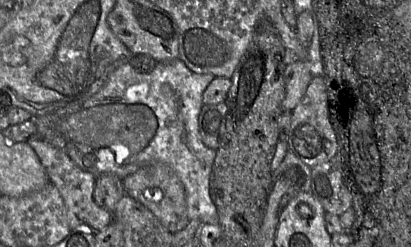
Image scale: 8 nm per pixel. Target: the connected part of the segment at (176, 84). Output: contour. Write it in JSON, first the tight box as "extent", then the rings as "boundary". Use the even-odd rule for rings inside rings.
{"extent":[34,59,218,225],"boundary":[[[179,59],[157,63],[150,72],[138,71],[129,60],[112,71],[102,87],[89,98],[34,117],[35,134],[63,150],[79,168],[93,174],[96,179],[103,174],[113,174],[123,180],[144,166],[163,163],[176,173],[184,186],[189,220],[198,220],[202,225],[218,225],[218,212],[210,194],[216,151],[203,143],[199,131],[203,93],[214,78],[212,74],[193,72]],[[164,84],[171,87],[170,97],[162,92]]]}

